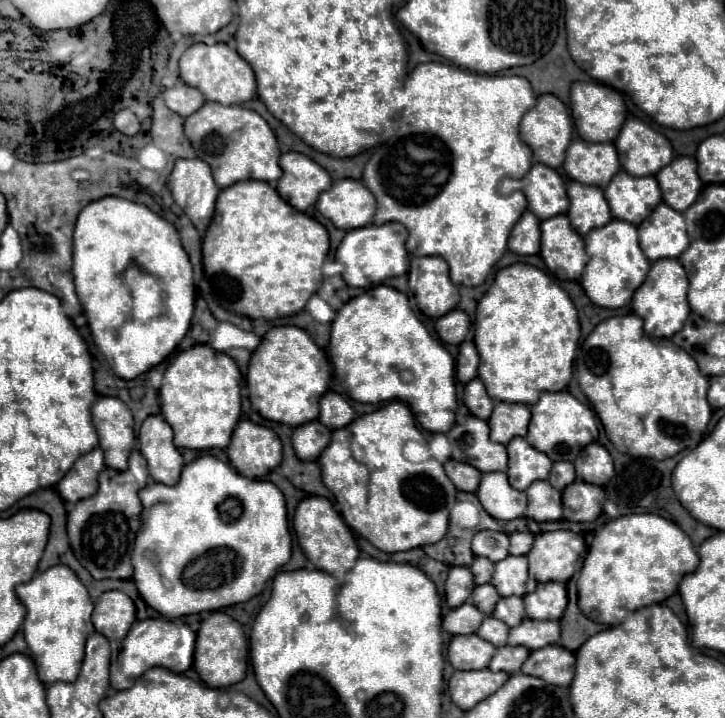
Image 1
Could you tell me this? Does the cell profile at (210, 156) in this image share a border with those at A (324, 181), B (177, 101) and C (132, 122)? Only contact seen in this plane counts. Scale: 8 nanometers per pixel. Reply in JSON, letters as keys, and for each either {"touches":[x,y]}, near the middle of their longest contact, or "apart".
{"A":{"touches":[280,175]},"B":{"touches":[195,110]},"C":"apart"}

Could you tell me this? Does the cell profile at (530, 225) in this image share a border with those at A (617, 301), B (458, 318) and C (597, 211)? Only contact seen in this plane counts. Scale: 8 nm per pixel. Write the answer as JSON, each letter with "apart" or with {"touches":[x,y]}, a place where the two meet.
{"A":"apart","B":"apart","C":"apart"}

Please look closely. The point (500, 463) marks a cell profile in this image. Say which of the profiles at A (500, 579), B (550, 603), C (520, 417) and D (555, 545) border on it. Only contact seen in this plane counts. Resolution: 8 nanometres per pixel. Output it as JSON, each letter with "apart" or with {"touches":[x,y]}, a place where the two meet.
{"A":"apart","B":"apart","C":{"touches":[490,437]},"D":"apart"}

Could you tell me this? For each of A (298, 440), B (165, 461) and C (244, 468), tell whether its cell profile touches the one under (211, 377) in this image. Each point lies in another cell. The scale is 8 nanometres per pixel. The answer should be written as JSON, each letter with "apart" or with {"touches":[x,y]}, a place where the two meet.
{"A":"apart","B":{"touches":[173,432]},"C":{"touches":[231,434]}}

